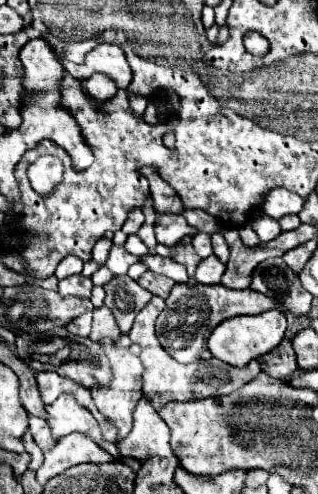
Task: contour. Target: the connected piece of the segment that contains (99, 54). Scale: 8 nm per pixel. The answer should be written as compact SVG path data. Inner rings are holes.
M99 44L87 54L83 65L71 64L71 68L65 70L79 80L87 80L91 74L104 72L117 82L119 88L125 88L125 82L131 80L131 68L125 60L125 52L114 44Z

